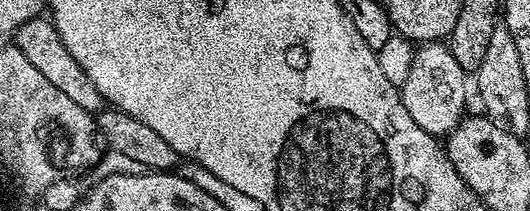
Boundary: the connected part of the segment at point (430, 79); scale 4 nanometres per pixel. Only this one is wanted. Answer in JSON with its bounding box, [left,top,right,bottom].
[400,42,468,137]

